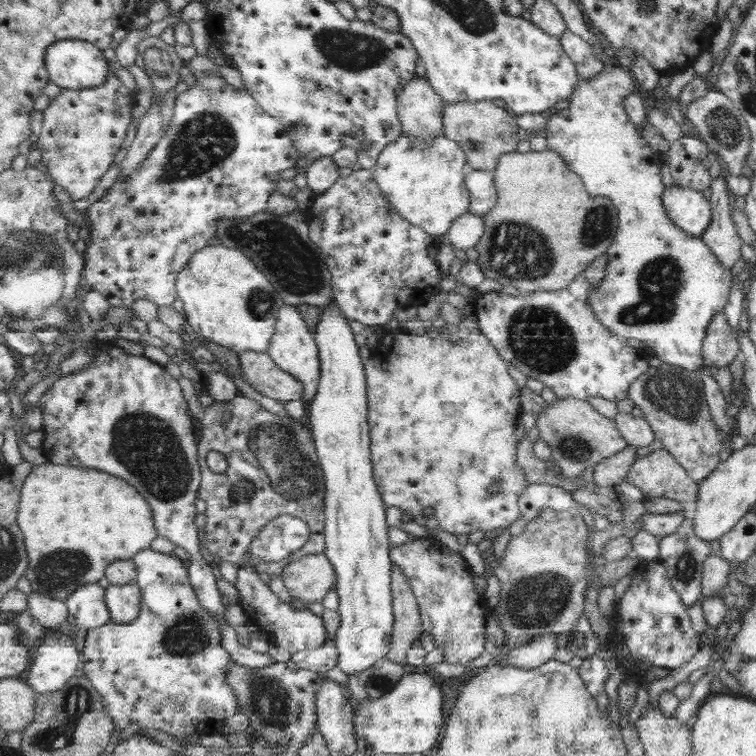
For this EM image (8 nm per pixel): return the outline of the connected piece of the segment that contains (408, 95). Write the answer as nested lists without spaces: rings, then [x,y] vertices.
[[[417,76],[411,80],[399,96],[398,115],[403,134],[416,140],[444,135],[443,97],[435,92],[429,80]]]

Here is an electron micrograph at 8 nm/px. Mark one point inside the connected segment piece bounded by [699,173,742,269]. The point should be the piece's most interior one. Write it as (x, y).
(720, 236)

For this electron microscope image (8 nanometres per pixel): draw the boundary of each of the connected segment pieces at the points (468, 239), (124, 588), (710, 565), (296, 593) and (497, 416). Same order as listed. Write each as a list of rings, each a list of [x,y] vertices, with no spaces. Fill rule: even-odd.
[[[465,212],[451,225],[448,232],[448,241],[456,248],[469,250],[476,248],[479,238],[483,234],[483,221],[479,215]]]
[[[138,583],[109,584],[106,588],[106,603],[112,621],[117,626],[133,623],[142,611],[142,588]]]
[[[710,553],[705,557],[702,564],[700,580],[701,599],[707,599],[715,595],[719,596],[722,588],[727,583],[727,575],[733,565],[719,556],[717,553]]]
[[[325,553],[302,556],[284,568],[282,577],[291,596],[303,603],[323,602],[338,582],[334,564]]]
[[[474,302],[468,303],[463,310],[463,321],[459,325],[446,323],[444,328],[445,337],[437,336],[435,339],[423,335],[422,338],[412,337],[403,330],[389,331],[383,334],[376,344],[374,350],[369,350],[366,355],[366,382],[368,385],[369,410],[368,421],[370,424],[370,437],[372,438],[371,450],[374,461],[375,481],[378,482],[380,493],[385,504],[396,507],[403,514],[411,515],[416,523],[425,528],[437,529],[441,527],[453,534],[465,534],[473,530],[480,530],[487,536],[494,535],[497,531],[509,527],[515,519],[519,519],[520,512],[517,506],[517,497],[527,486],[519,466],[515,464],[515,438],[513,438],[513,422],[519,412],[519,390],[513,382],[513,378],[507,373],[508,363],[499,356],[498,350],[493,349],[487,337],[479,330],[479,321],[475,312]],[[497,482],[501,491],[497,494],[489,494],[487,486]],[[427,507],[433,510],[431,517],[425,515]]]

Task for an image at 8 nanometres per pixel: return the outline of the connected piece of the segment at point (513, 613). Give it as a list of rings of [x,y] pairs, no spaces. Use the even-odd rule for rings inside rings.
[[[577,502],[567,510],[543,507],[535,519],[526,522],[525,529],[519,535],[509,537],[501,557],[491,555],[489,558],[489,572],[499,582],[499,600],[493,609],[499,614],[496,622],[504,634],[505,649],[527,644],[539,635],[575,631],[576,622],[582,616],[586,588],[584,546],[587,531],[582,514],[585,514],[583,505]]]

